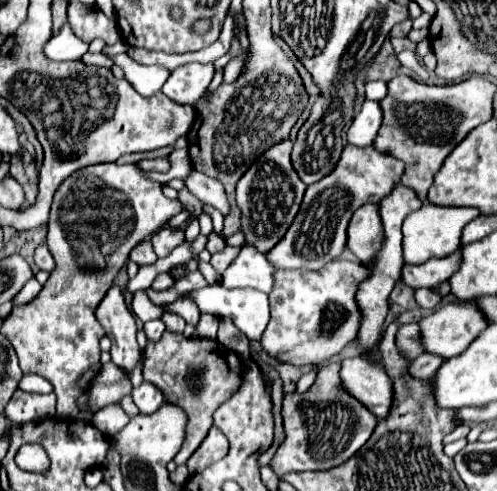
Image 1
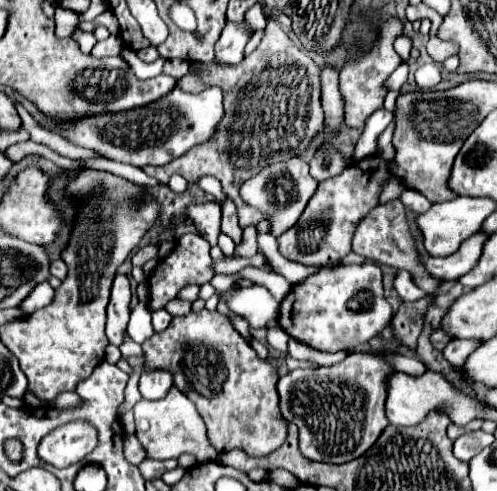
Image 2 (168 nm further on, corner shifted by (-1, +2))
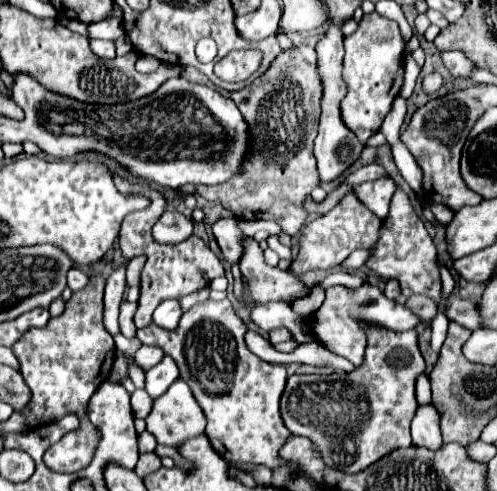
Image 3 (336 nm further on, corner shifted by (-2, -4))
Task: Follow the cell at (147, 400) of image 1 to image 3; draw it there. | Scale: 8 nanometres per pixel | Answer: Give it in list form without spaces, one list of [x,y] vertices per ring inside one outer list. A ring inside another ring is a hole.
[[[165,356],[157,366],[145,372],[145,390],[151,398],[159,398],[175,380],[179,378],[179,368],[171,356]]]

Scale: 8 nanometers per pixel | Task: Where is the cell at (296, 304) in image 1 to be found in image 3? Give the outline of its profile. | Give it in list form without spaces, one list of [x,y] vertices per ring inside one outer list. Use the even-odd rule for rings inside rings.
[[[365,282],[361,288],[347,288],[347,286],[327,288],[327,298],[323,306],[315,312],[315,332],[319,340],[323,340],[331,348],[331,352],[347,358],[355,366],[363,364],[365,344],[367,344],[365,332],[357,324],[359,320],[365,320],[369,324],[377,324],[395,332],[411,330],[421,322],[419,316],[415,316],[407,306],[401,306],[395,300],[389,300],[379,288],[371,286],[369,282]]]

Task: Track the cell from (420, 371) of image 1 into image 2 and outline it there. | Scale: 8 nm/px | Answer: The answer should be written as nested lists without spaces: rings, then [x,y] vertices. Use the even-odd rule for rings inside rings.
[[[450,340],[450,344],[442,350],[442,356],[450,366],[458,368],[464,364],[466,356],[478,348],[478,344],[480,342],[472,342],[472,340]]]

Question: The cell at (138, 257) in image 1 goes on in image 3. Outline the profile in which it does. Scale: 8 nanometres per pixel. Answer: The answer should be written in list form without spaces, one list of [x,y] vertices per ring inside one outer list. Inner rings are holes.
[[[135,256],[127,264],[127,286],[139,286],[139,276],[145,264],[145,256]]]

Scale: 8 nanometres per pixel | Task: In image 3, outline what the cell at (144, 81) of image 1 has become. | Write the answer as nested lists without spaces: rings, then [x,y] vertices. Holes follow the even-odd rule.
[[[89,40],[91,52],[95,52],[99,58],[115,58],[115,46],[107,40]]]

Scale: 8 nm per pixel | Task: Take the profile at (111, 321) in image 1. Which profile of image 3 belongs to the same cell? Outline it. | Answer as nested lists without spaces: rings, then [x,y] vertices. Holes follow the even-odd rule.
[[[119,264],[105,282],[105,326],[111,334],[119,332],[119,304],[125,292],[125,264]]]

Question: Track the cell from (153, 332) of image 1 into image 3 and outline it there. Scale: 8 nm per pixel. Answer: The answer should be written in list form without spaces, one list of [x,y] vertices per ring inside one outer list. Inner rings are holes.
[[[171,298],[171,300],[163,300],[155,314],[153,314],[153,322],[161,328],[167,328],[167,330],[173,330],[177,324],[179,324],[179,318],[181,318],[183,310],[181,310],[181,304],[179,300]]]

